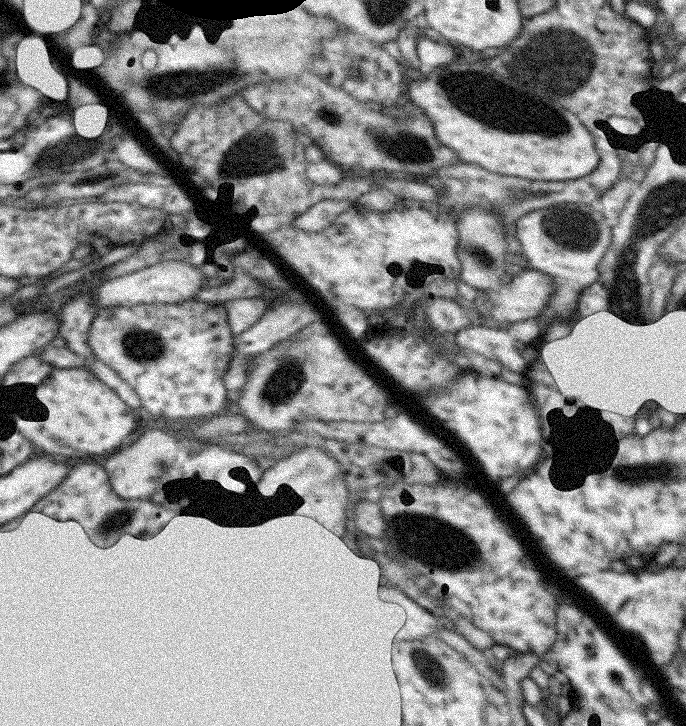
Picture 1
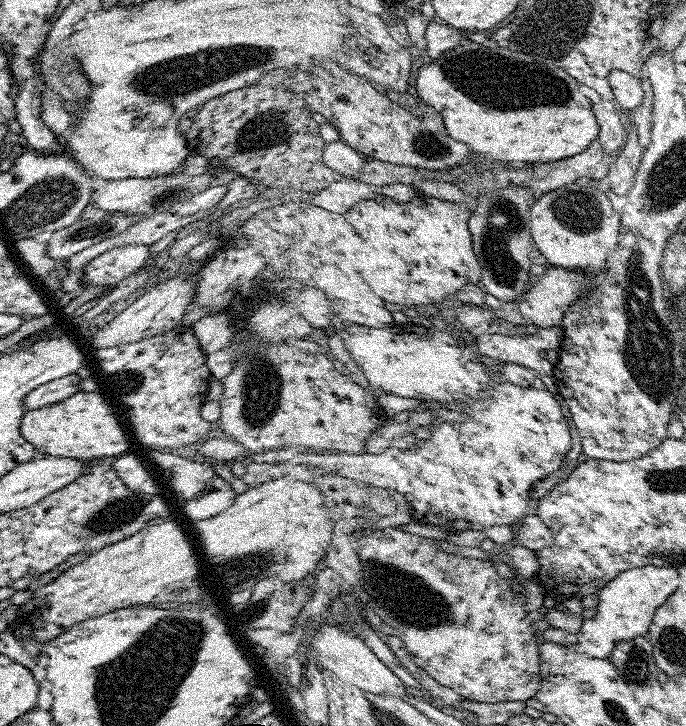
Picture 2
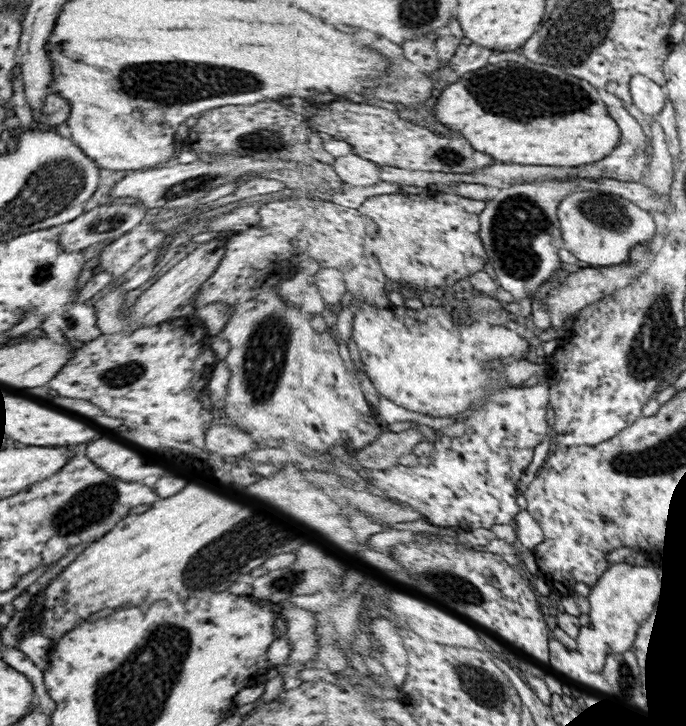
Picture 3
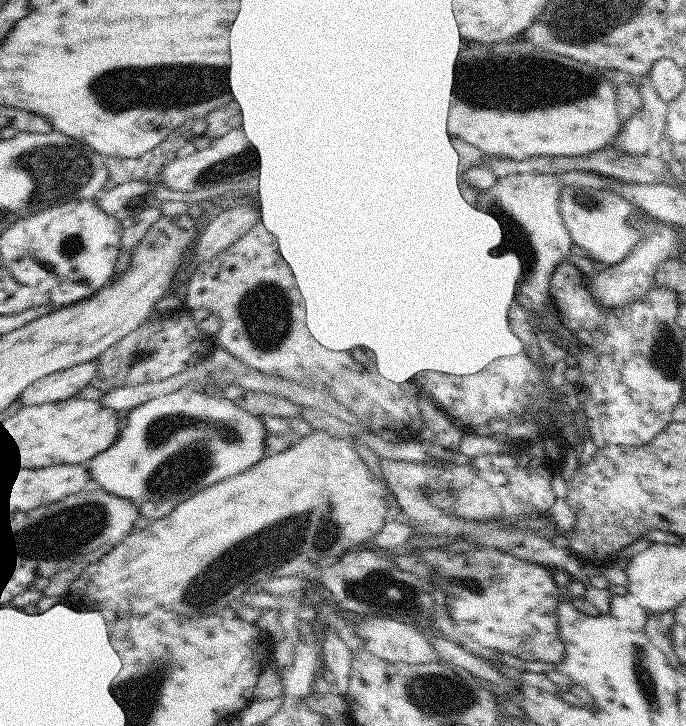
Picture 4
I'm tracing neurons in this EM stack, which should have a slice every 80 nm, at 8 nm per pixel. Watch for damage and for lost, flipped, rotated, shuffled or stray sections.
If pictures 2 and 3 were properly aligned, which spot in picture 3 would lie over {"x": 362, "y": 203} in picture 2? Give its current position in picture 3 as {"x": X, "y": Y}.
{"x": 367, "y": 197}

